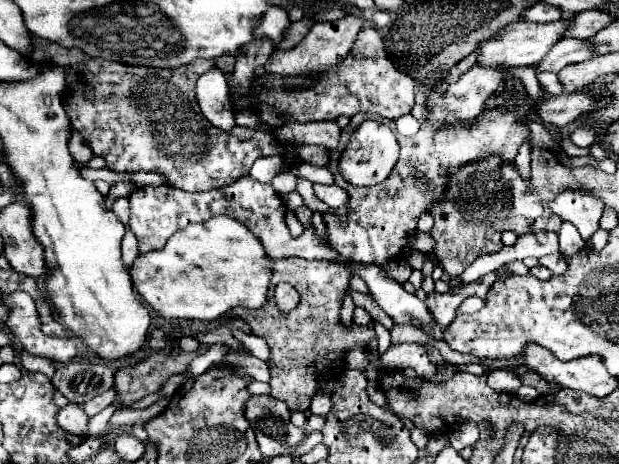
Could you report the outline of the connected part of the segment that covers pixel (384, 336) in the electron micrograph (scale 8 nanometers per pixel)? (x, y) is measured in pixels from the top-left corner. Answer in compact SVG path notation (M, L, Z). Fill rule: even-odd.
M374 322L374 332L376 332L376 338L378 338L378 342L380 342L378 352L382 354L382 352L388 348L388 344L390 344L390 330L384 328L380 322Z

